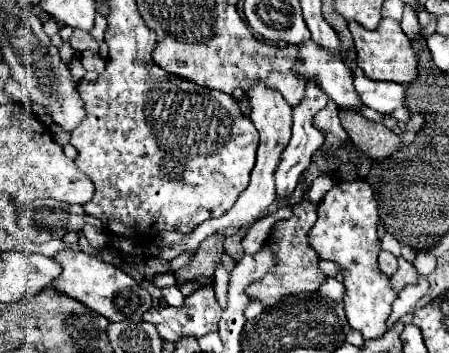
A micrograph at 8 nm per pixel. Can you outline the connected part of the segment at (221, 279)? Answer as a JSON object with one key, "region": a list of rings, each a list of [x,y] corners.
{"region":[[[218,262],[214,272],[214,292],[222,308],[226,308],[226,290],[228,290],[228,270],[222,266],[222,262]]]}

